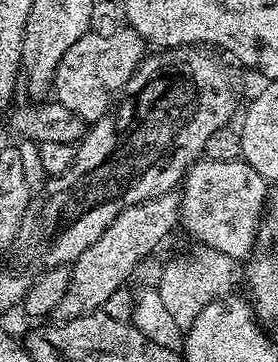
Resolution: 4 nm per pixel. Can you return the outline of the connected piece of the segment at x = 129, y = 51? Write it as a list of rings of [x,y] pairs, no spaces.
[[[131,27],[123,28],[113,33],[87,32],[62,55],[58,63],[51,86],[55,100],[60,101],[62,107],[70,107],[70,111],[86,123],[94,123],[104,117],[114,98],[146,56],[146,43],[142,38]]]

